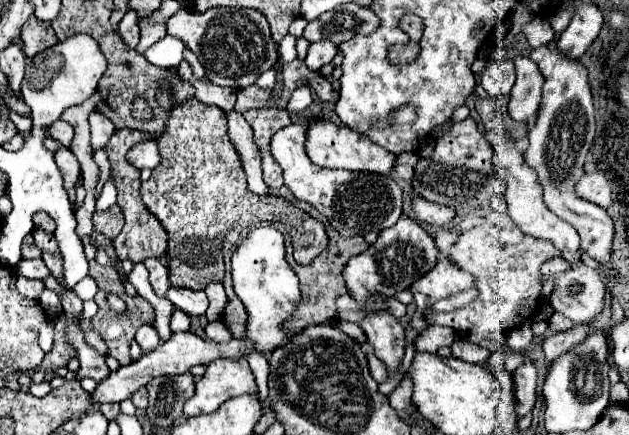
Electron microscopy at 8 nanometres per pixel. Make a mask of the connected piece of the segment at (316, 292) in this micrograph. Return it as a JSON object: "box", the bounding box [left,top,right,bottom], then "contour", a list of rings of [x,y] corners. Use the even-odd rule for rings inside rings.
{"box":[277,203,368,331],"contour":[[[306,203],[306,213],[310,213],[314,219],[318,219],[324,225],[324,229],[328,233],[328,247],[310,265],[298,265],[293,258],[293,248],[289,234],[286,233],[284,225],[281,223],[277,225],[277,228],[284,236],[286,254],[289,258],[288,263],[294,269],[294,273],[298,275],[298,279],[300,279],[300,293],[302,293],[302,303],[298,305],[296,315],[292,315],[290,321],[286,321],[288,331],[304,329],[306,325],[316,325],[316,323],[328,321],[328,319],[332,319],[336,315],[336,299],[340,295],[346,295],[346,283],[344,283],[344,277],[342,277],[342,269],[344,269],[344,265],[348,263],[350,257],[354,257],[354,255],[368,249],[368,243],[364,241],[364,237],[342,237],[336,229],[332,229],[330,221],[326,217],[322,217],[322,213],[318,213],[310,203]]]}

